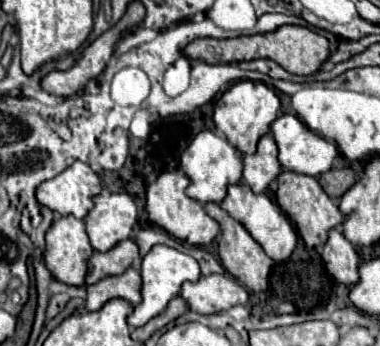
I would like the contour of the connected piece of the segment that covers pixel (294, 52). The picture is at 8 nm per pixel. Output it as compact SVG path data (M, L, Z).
M282 25L276 31L270 31L266 35L250 35L250 37L236 37L236 39L196 39L188 43L182 51L190 59L200 59L210 65L218 63L238 63L238 61L252 61L252 59L272 59L286 71L294 75L312 75L316 73L322 63L328 59L328 39L318 35L316 31L300 25Z

